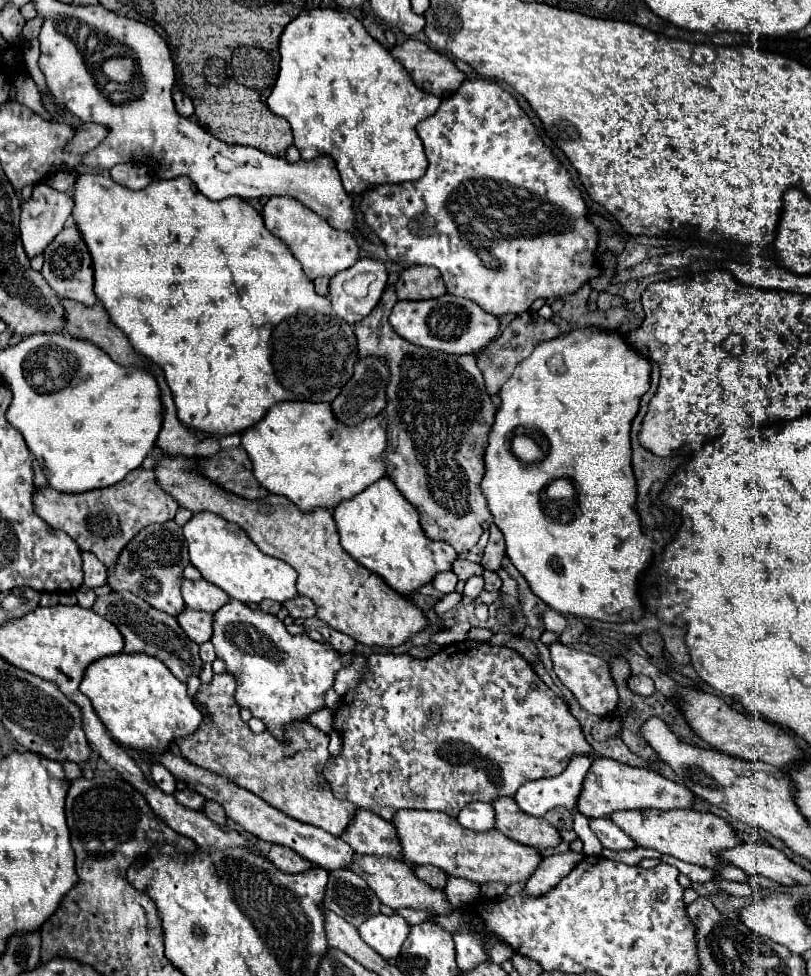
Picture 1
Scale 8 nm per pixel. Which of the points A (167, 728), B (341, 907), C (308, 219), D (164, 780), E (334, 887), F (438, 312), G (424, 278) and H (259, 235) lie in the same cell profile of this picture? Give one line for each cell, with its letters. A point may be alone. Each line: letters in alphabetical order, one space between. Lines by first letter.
A
B E
C
D
F
G
H

